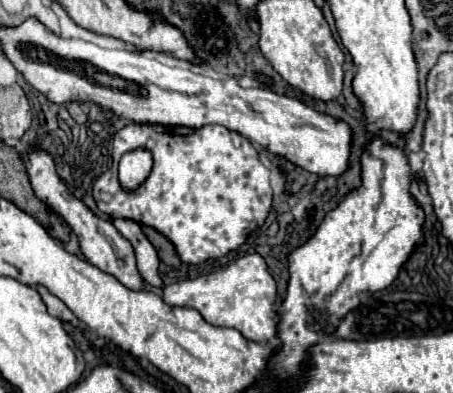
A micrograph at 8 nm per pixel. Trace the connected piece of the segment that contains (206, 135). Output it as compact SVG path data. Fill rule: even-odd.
M129 123L123 129L119 129L113 137L113 167L95 181L93 197L97 207L109 217L133 219L137 223L161 231L175 245L181 261L195 265L207 259L223 257L229 251L237 249L239 245L243 245L245 239L255 229L259 229L265 217L269 215L273 191L269 185L269 169L261 163L259 153L253 149L249 139L235 131L225 129L223 125L205 125L201 129L189 129L189 127ZM137 145L145 145L153 153L155 165L145 185L141 185L137 193L127 193L119 185L119 157L125 151L135 149Z

